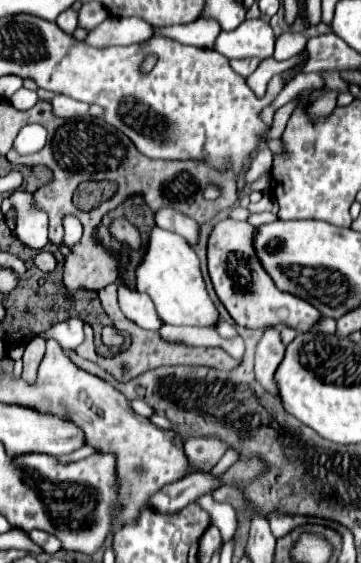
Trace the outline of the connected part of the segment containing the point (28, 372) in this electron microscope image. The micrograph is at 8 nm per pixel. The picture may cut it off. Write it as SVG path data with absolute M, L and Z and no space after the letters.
M34 338L30 344L28 344L28 348L26 348L26 352L24 352L24 372L22 372L22 378L28 382L32 382L34 378L36 378L36 368L38 368L38 364L40 364L40 358L44 356L44 346L46 346L46 342L42 340L42 338Z

